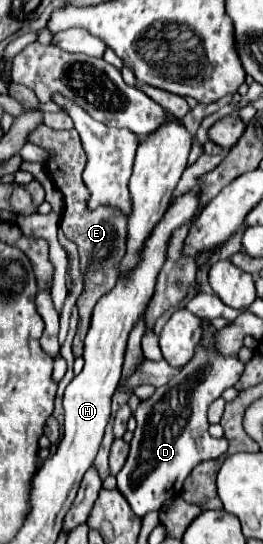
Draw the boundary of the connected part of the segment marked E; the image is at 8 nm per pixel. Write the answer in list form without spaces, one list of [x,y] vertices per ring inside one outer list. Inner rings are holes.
[[[38,125],[34,131],[30,131],[28,141],[40,145],[40,147],[48,147],[54,151],[54,157],[48,161],[48,173],[54,181],[54,185],[62,191],[64,195],[64,213],[62,213],[62,231],[64,235],[76,243],[78,247],[78,255],[80,255],[80,271],[84,277],[84,291],[76,301],[76,307],[80,311],[80,323],[78,323],[78,331],[76,337],[72,341],[72,353],[74,357],[82,357],[82,343],[86,337],[86,331],[90,327],[90,317],[92,317],[92,309],[96,305],[96,301],[108,293],[120,273],[120,263],[126,255],[126,239],[128,239],[128,219],[120,213],[114,211],[112,207],[98,207],[96,211],[92,211],[88,207],[88,191],[86,185],[82,181],[82,171],[86,165],[86,153],[82,149],[80,143],[80,135],[76,129],[70,131],[54,131],[46,125]]]

